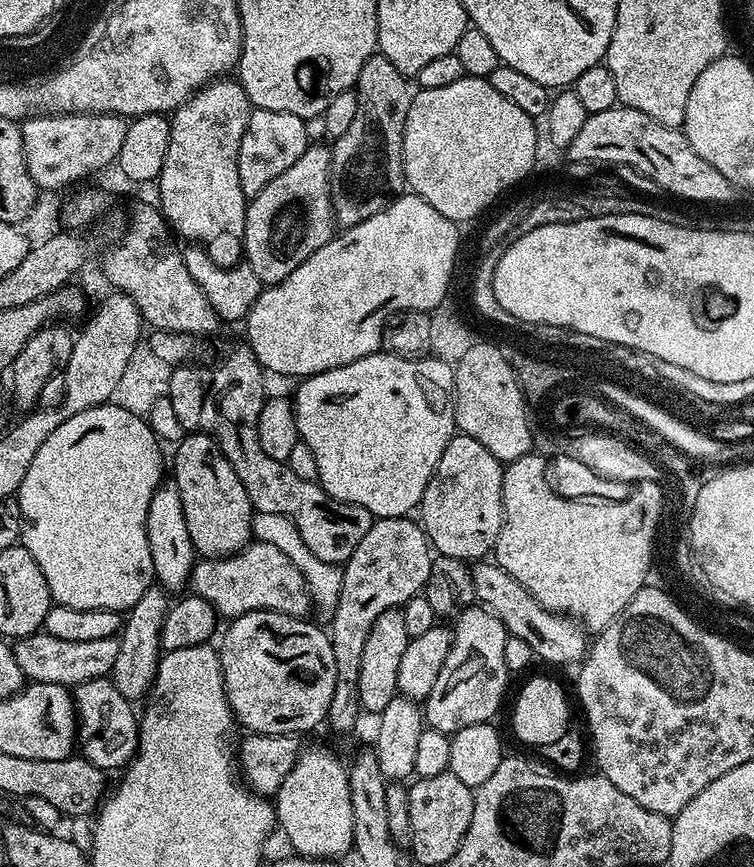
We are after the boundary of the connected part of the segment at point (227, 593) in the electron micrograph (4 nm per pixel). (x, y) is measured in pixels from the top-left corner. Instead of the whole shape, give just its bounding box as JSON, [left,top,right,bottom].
[190,540,314,618]

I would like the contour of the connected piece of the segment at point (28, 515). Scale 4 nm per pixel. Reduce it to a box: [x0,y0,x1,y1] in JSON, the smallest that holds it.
[18,402,166,613]

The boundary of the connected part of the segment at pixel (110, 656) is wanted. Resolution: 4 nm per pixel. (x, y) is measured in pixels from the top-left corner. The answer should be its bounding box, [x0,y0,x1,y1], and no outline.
[14,630,119,686]

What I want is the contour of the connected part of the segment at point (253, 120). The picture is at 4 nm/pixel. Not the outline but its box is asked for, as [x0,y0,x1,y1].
[238,108,310,198]

